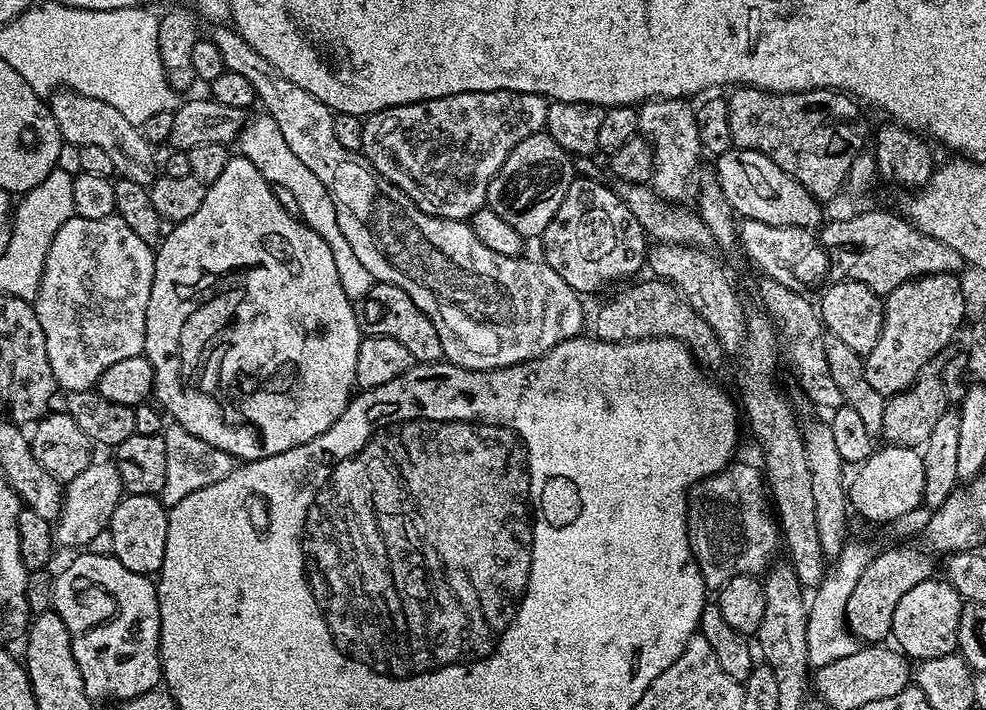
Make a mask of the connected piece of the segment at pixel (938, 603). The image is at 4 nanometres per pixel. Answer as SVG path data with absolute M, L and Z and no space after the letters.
M933 578L918 582L918 586L902 597L902 602L898 602L898 607L894 609L891 639L895 647L916 662L953 655L957 651L958 618L964 603L958 590L954 590L947 579Z

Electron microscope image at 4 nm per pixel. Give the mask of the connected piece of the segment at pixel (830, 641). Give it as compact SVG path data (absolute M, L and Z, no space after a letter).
M845 543L838 559L835 561L836 569L831 569L830 574L825 575L824 581L818 584L813 591L808 607L806 624L807 658L813 669L822 668L836 659L845 658L854 654L858 649L858 641L852 635L844 618L846 602L858 586L858 578L862 578L862 570L872 561L873 549L868 549L864 544Z

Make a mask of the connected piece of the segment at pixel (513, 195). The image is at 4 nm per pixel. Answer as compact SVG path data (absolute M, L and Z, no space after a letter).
M541 130L510 150L510 158L502 162L498 174L494 174L490 182L486 206L494 210L498 218L514 226L520 236L540 238L546 226L550 226L550 218L558 214L558 206L562 206L562 198L566 198L566 190L570 190L573 179L573 157Z

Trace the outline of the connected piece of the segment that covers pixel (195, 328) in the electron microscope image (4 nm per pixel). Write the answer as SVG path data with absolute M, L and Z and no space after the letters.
M239 154L229 155L222 174L218 174L218 178L207 185L206 198L202 198L202 206L198 206L198 211L171 230L173 232L169 236L167 233L155 249L154 282L150 286L150 306L146 306L143 355L147 356L154 372L154 396L159 407L169 417L172 415L171 419L181 424L195 438L208 442L218 450L224 450L240 462L282 454L330 430L330 426L338 422L354 395L354 362L358 360L358 346L362 339L354 302L346 290L342 290L342 281L338 279L330 246L326 246L326 242L322 242L322 238L318 238L318 234L314 234L314 230L310 230L303 220L283 208L272 193L272 185L266 182L266 178L262 178L262 174L258 174L254 162Z

